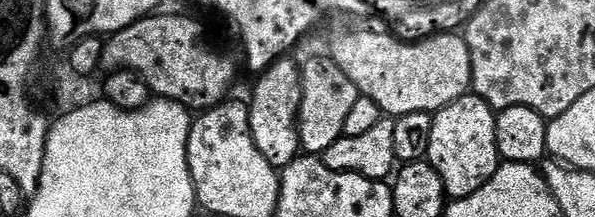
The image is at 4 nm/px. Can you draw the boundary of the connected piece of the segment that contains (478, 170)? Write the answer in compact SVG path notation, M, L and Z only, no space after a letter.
M468 94L454 100L433 116L433 135L429 138L427 163L441 174L441 182L445 186L451 200L469 198L469 194L477 194L493 174L501 167L497 150L497 130L495 129L495 109L482 100L480 96Z

